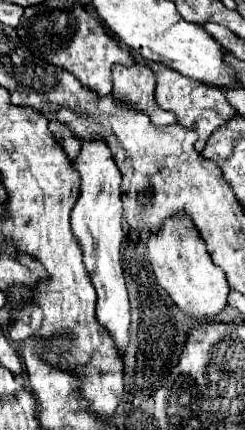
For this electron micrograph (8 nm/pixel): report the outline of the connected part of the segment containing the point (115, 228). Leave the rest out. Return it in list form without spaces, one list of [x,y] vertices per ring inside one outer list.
[[[102,141],[84,143],[80,155],[72,161],[74,169],[80,173],[80,197],[72,209],[72,231],[82,247],[84,265],[98,293],[96,303],[96,321],[112,335],[116,351],[122,357],[130,341],[130,301],[124,285],[122,263],[120,263],[120,245],[124,239],[122,231],[122,201],[120,201],[120,181],[122,175],[114,165],[114,159],[108,147]]]

